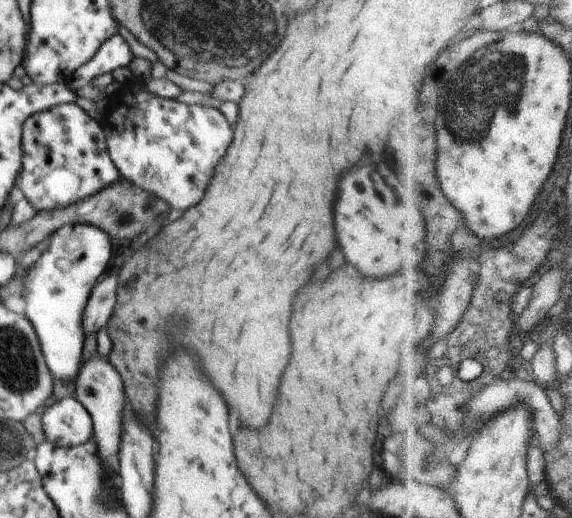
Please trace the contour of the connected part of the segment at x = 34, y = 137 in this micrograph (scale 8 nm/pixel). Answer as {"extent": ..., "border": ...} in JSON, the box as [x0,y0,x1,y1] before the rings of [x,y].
{"extent":[17,100,121,211],"border":[[[72,100],[29,116],[22,126],[22,147],[22,167],[17,186],[23,192],[24,198],[38,211],[67,208],[121,178],[120,172],[107,154],[106,138],[100,121],[90,117],[87,111]]]}

